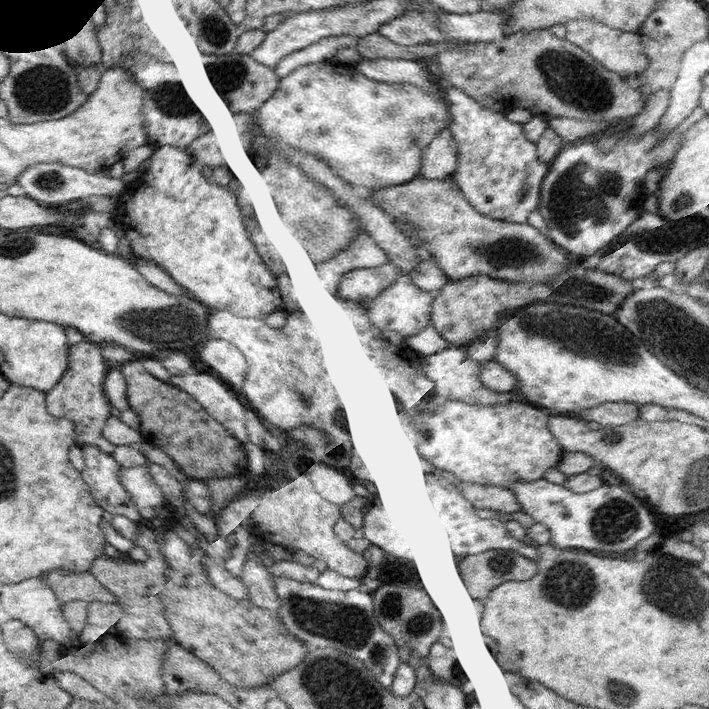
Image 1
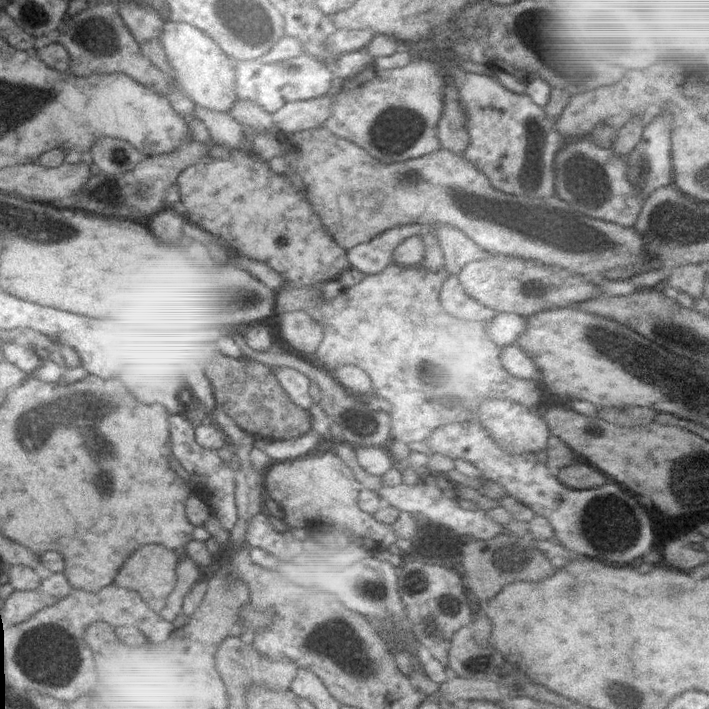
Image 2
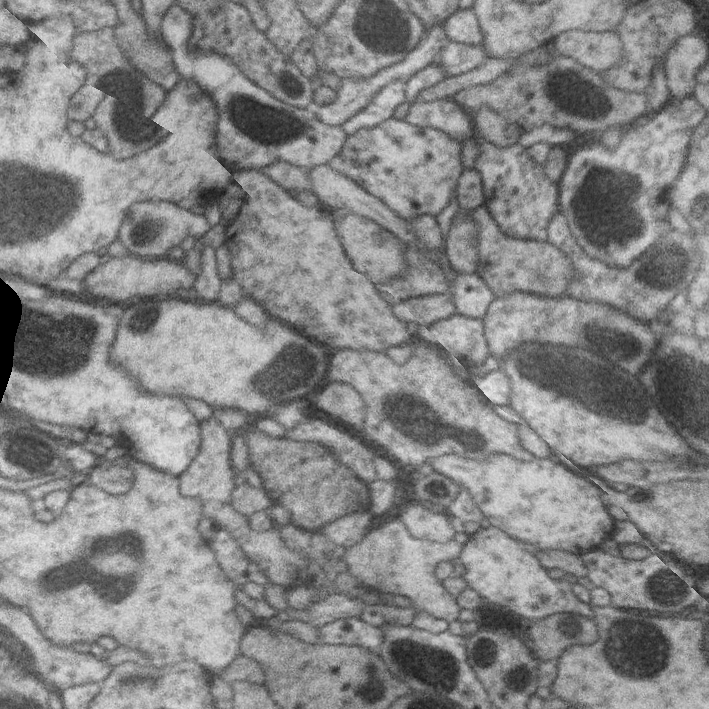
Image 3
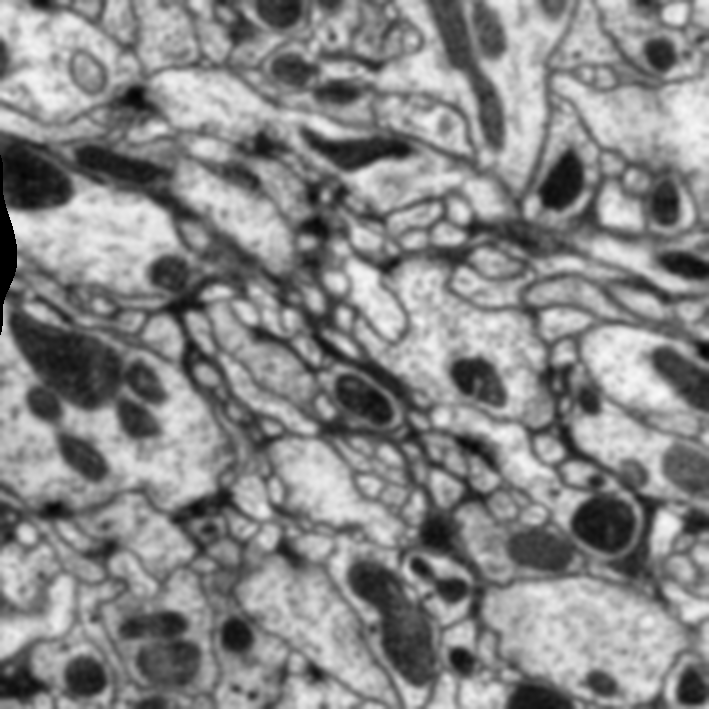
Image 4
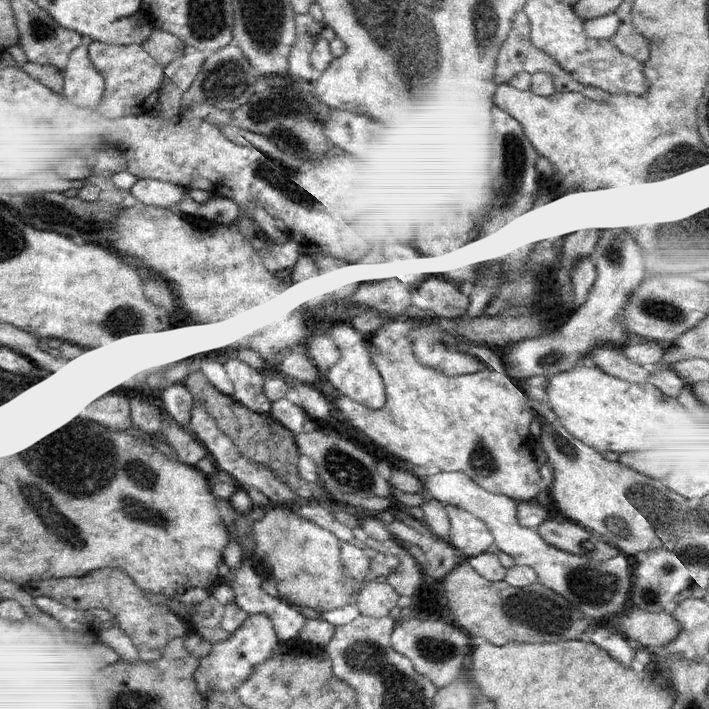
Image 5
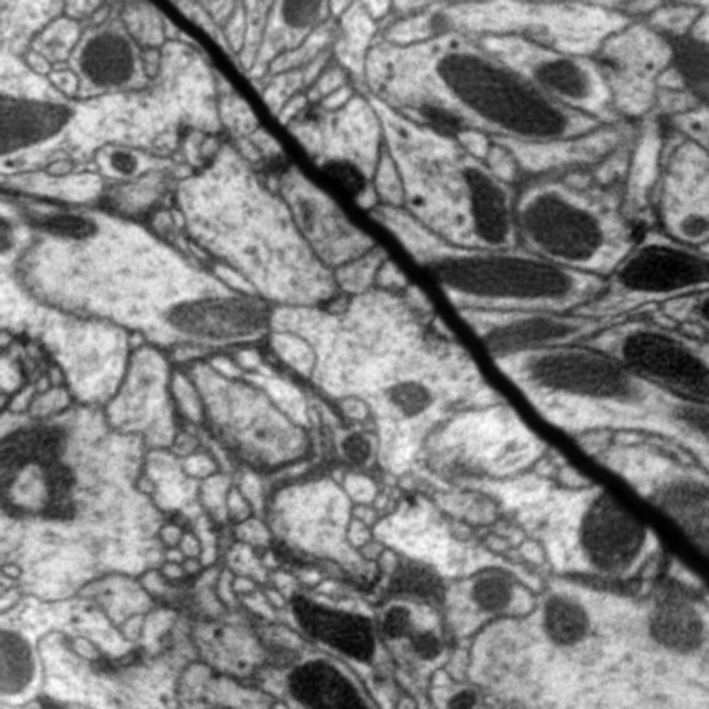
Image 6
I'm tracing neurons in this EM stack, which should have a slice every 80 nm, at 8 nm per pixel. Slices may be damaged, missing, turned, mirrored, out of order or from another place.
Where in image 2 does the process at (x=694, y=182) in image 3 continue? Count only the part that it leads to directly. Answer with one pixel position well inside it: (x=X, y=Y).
(x=707, y=165)

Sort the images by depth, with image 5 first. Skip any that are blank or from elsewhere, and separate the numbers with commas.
5, 4, 2, 6, 1, 3

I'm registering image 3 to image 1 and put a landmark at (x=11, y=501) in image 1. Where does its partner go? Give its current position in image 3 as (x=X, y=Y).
(x=153, y=587)

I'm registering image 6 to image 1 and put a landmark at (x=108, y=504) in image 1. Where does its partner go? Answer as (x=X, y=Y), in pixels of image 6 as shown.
(x=167, y=519)

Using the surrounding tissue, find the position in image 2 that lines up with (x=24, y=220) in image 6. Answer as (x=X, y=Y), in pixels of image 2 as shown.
(x=13, y=224)

